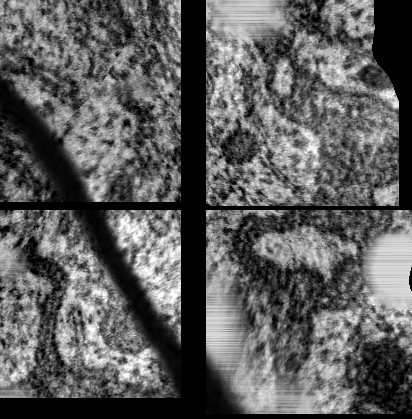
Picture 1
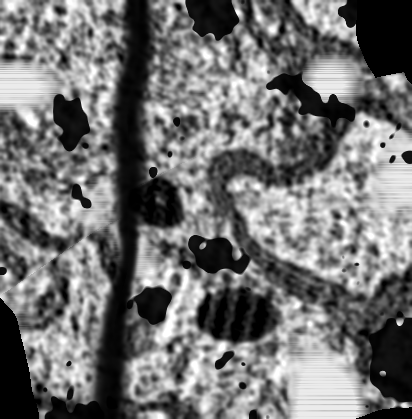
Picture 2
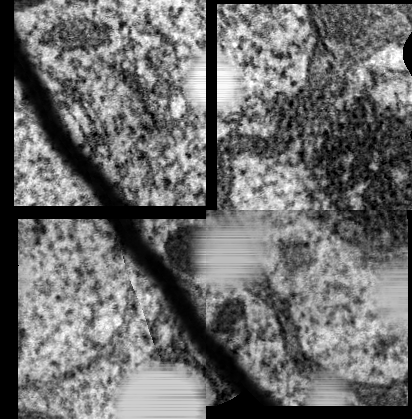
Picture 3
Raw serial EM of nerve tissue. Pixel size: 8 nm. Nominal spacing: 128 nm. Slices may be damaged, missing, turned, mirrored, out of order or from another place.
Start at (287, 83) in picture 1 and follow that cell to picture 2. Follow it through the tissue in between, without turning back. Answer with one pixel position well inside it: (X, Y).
(266, 12)

